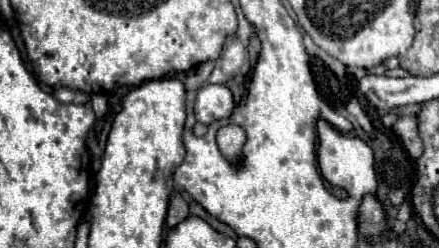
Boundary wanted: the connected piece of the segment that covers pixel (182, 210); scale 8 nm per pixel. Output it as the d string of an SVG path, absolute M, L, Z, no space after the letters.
M173 194L173 196L171 196L171 204L169 204L169 212L167 212L167 228L175 228L175 226L177 226L179 222L183 222L187 216L189 216L189 206L187 206L187 202L185 202L181 196Z

